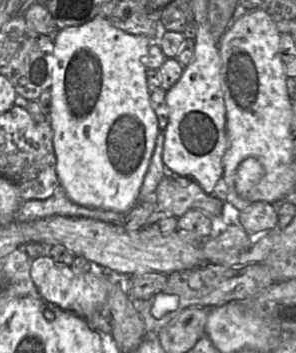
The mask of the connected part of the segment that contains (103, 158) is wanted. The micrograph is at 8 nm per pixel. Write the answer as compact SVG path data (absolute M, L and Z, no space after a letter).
M96 16L91 21L76 27L60 30L54 41L52 55L52 84L50 87L51 108L49 123L53 131L53 148L56 156L56 172L60 185L74 203L102 210L128 213L138 204L140 189L155 148L159 128L155 112L151 107L150 91L147 86L145 66L149 46L153 40L142 35L131 35L114 27L107 18Z

